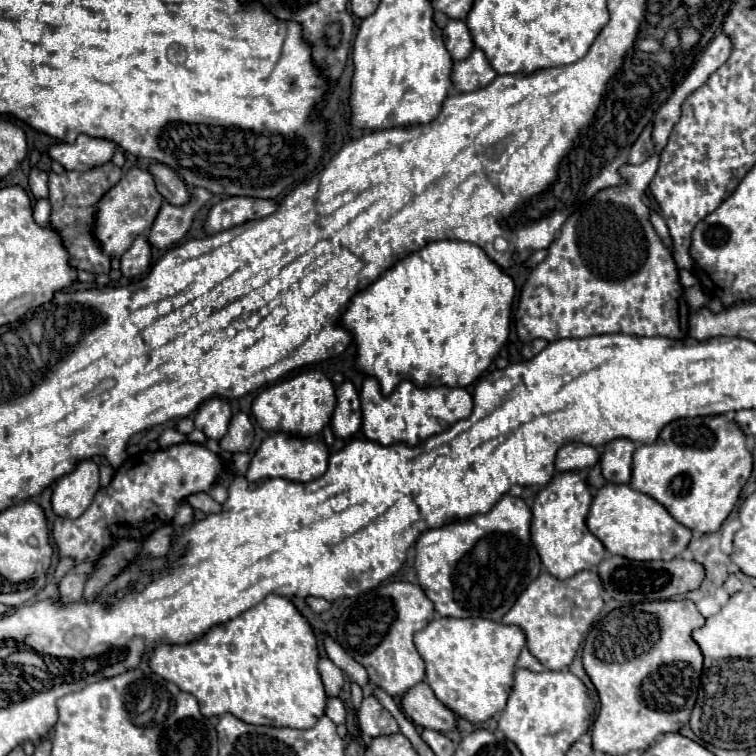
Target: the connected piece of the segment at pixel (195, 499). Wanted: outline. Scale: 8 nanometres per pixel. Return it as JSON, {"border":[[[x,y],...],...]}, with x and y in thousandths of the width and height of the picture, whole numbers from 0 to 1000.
{"border":[[[258,652],[258,655],[253,655],[247,663],[250,663],[258,673],[263,673],[263,676],[269,676],[269,679],[274,679],[274,681],[279,681],[279,679],[292,679],[292,676],[295,676],[295,671],[292,671],[287,663],[282,663],[274,652]]]}

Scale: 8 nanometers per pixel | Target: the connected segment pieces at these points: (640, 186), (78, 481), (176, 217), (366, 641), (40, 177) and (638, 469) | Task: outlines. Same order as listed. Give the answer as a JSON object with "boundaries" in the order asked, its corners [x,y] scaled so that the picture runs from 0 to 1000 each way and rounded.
{"boundaries":[[[[951,44],[890,128],[869,147],[869,168],[864,176],[866,205],[848,218],[829,218],[824,226],[829,245],[792,253],[771,276],[761,279],[745,295],[742,311],[726,324],[726,337],[702,358],[689,385],[681,414],[681,435],[689,451],[705,451],[710,446],[739,451],[795,440],[909,446],[911,409],[898,374],[898,358],[890,337],[866,308],[848,263],[868,231],[872,200],[880,194],[885,173],[898,157],[903,134],[925,118],[964,73],[967,52]]],[[[110,607],[99,615],[99,623],[83,628],[70,647],[67,668],[78,684],[99,687],[123,663],[131,647],[131,618],[120,607]]],[[[253,250],[250,263],[242,271],[226,271],[224,266],[218,266],[197,308],[200,324],[218,329],[239,319],[253,300],[258,282],[276,266],[276,261],[279,255],[274,250]]],[[[517,769],[491,779],[454,808],[446,827],[446,848],[488,890],[488,903],[479,910],[480,923],[496,911],[507,911],[520,922],[533,919],[541,909],[560,901],[562,880],[546,853],[546,840],[573,816],[573,800],[560,779],[538,769]]],[[[41,224],[41,231],[38,231],[38,247],[41,247],[41,255],[52,263],[52,261],[62,261],[65,250],[62,250],[62,229],[54,226],[54,224]]],[[[909,552],[885,560],[866,586],[843,591],[835,644],[872,663],[890,687],[914,702],[946,705],[972,671],[993,618],[996,607],[985,589],[985,575],[967,552]]]]}

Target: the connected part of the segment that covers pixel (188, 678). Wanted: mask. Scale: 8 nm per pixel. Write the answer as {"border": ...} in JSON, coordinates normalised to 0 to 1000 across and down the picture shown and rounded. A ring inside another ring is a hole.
{"border":[[[353,787],[337,803],[321,808],[300,824],[279,829],[269,843],[258,848],[242,853],[208,853],[197,872],[197,882],[210,896],[229,901],[237,911],[258,919],[271,948],[306,943],[313,951],[335,959],[409,964],[430,943],[433,930],[433,917],[419,888],[419,869],[419,845],[390,800],[380,790]]]}

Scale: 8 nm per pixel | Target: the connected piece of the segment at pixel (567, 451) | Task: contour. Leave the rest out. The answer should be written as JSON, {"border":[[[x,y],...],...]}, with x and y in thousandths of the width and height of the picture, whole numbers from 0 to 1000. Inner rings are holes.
{"border":[[[750,586],[739,594],[737,607],[734,607],[734,620],[747,626],[747,623],[774,623],[782,620],[792,610],[792,599],[787,591],[774,589],[774,586]]]}

